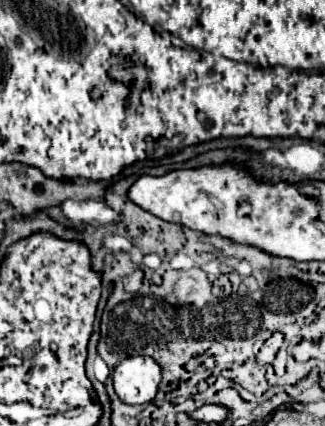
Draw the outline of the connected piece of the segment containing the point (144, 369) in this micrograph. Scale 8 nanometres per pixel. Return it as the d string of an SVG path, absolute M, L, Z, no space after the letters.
M148 355L124 359L114 369L114 389L124 403L150 403L162 381L162 365Z

